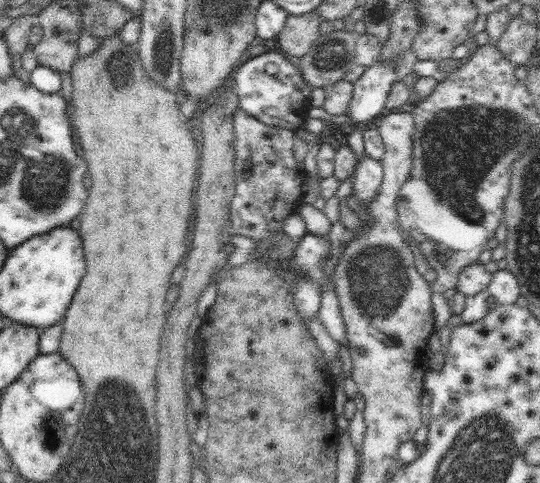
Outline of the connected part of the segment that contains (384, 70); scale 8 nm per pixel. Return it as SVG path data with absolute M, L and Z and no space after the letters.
M376 61L353 84L348 115L356 123L371 121L384 108L397 67Z

